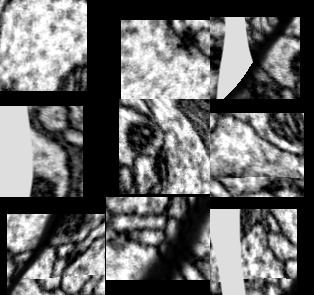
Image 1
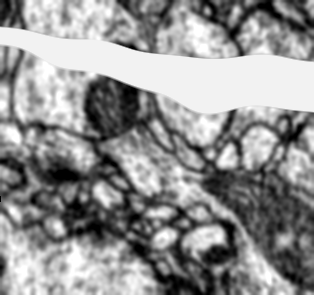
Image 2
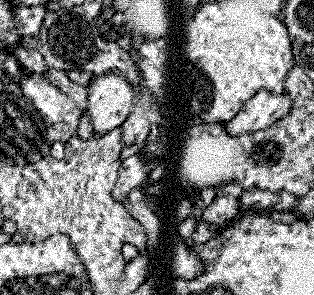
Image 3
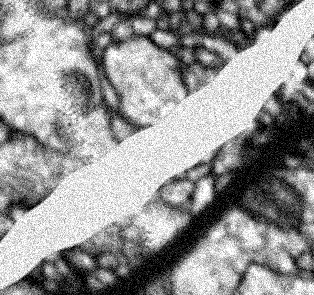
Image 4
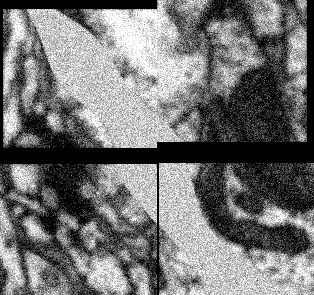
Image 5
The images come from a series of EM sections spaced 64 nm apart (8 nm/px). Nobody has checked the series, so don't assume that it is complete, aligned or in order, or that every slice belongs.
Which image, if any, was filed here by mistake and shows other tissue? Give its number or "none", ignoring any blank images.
5

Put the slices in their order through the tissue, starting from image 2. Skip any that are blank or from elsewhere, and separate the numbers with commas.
2, 1, 4, 3

